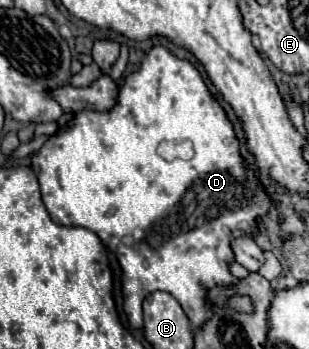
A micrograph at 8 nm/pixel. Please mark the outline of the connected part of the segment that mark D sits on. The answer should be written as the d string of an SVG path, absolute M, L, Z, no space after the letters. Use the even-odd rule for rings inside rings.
M155 45L151 47L151 51L145 55L141 67L137 71L133 71L131 75L127 75L123 79L123 83L119 85L119 91L117 91L117 101L115 105L101 113L101 111L77 111L73 115L73 119L69 121L69 125L59 131L59 135L51 135L45 145L31 157L31 165L35 169L35 173L39 175L39 185L43 189L43 203L51 215L51 219L59 225L65 225L65 227L85 227L89 231L93 231L111 251L117 253L119 257L119 263L121 263L121 269L123 269L123 301L125 301L125 313L129 317L129 325L133 329L141 329L143 327L143 309L141 309L141 303L147 295L151 295L153 291L167 291L171 293L183 307L183 311L189 315L191 319L191 325L195 329L201 329L211 317L213 317L213 311L215 311L215 303L209 299L209 291L213 291L215 287L235 287L239 285L239 279L231 275L229 271L229 265L235 261L235 253L233 253L233 241L235 239L241 239L241 237L257 237L259 235L259 229L255 225L255 219L259 219L261 215L269 213L271 207L277 205L275 199L269 197L267 193L267 187L265 183L261 181L259 173L253 171L251 167L245 165L243 161L243 155L241 155L241 143L235 135L235 129L231 125L231 121L227 119L227 113L225 109L219 105L219 101L215 99L215 95L207 89L203 77L201 77L201 71L195 67L195 63L191 63L189 59L179 59L175 57L167 47L163 45ZM189 139L193 143L193 149L195 149L195 155L191 161L163 161L159 155L157 155L157 145L163 143L163 141L185 141ZM129 235L133 237L133 245L127 247L121 243L121 239Z

